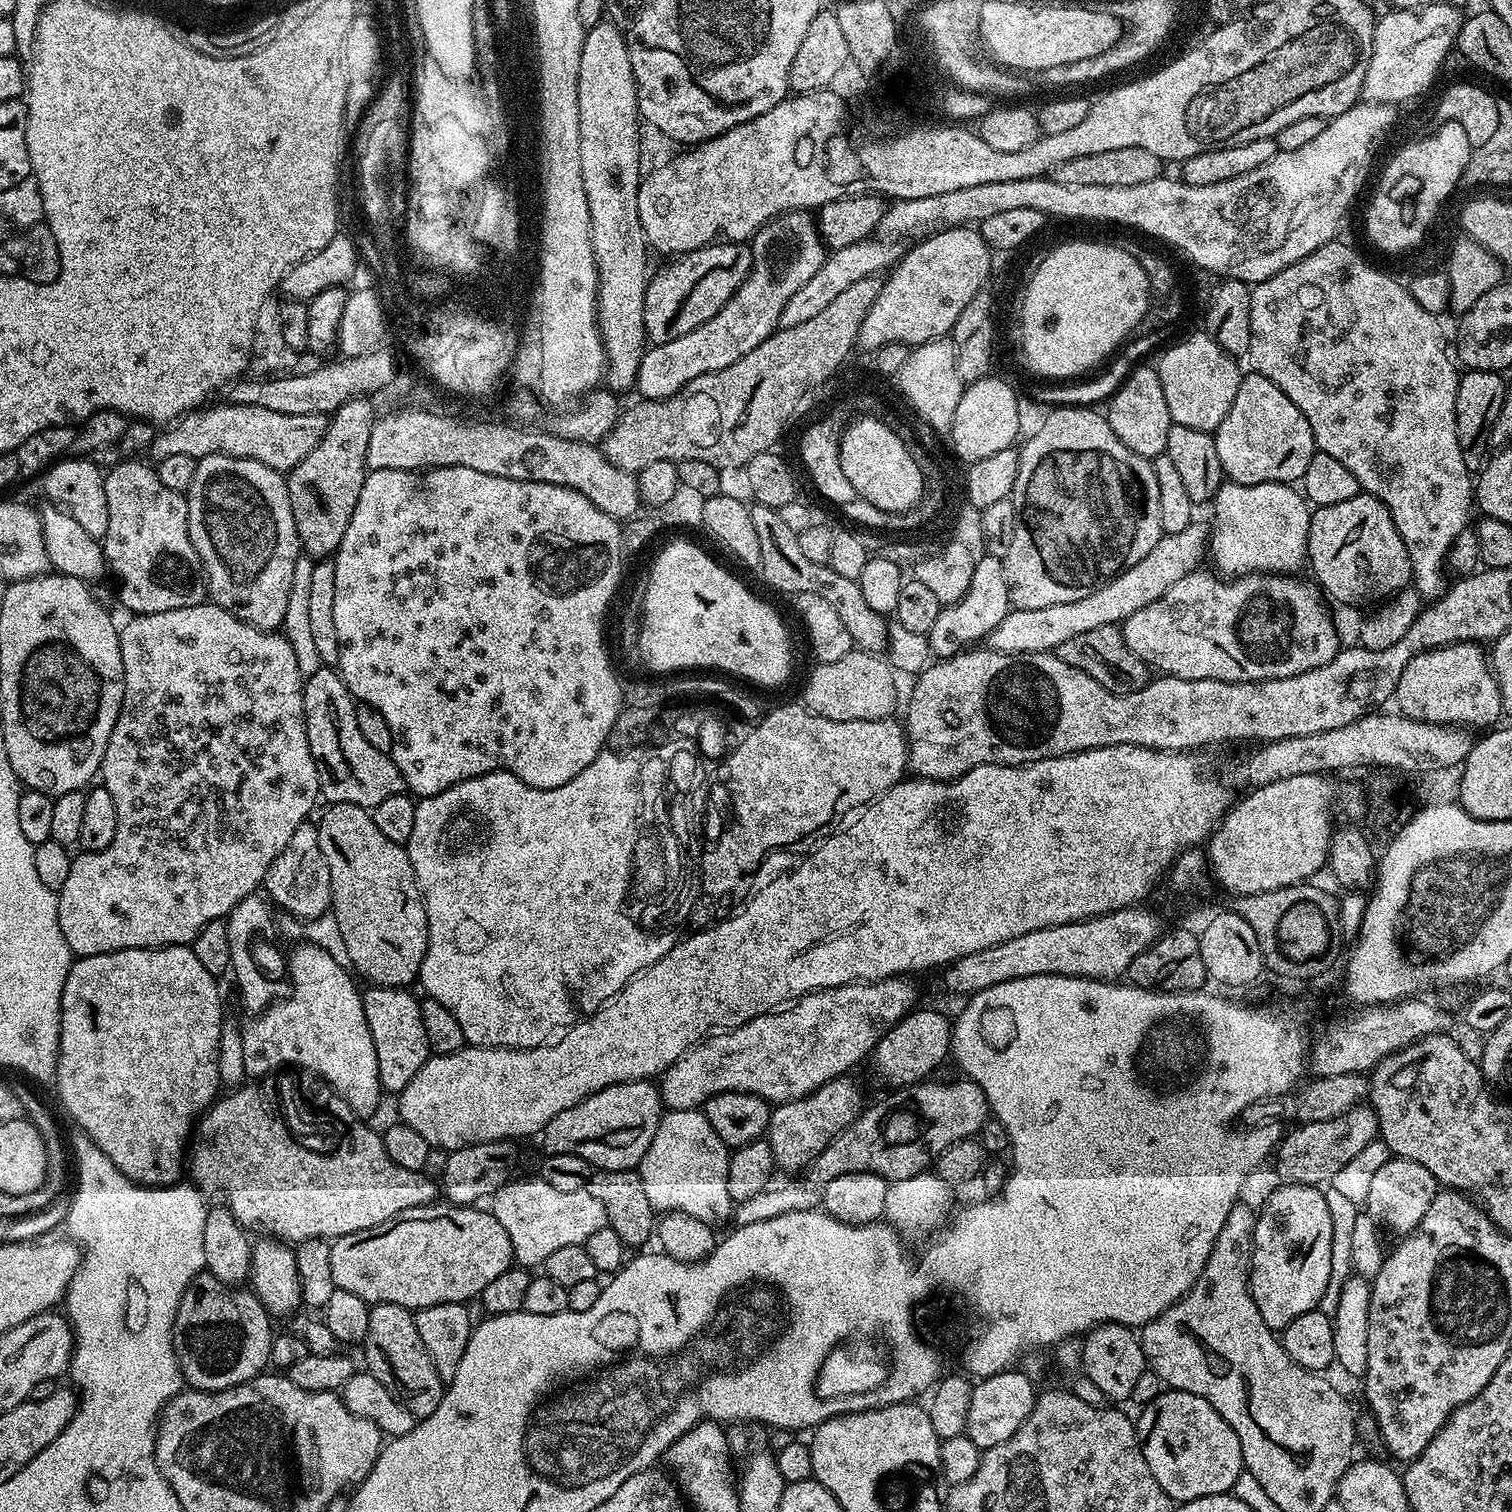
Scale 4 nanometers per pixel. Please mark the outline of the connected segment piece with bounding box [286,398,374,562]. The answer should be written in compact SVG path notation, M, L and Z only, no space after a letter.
M368 398L347 400L339 410L331 413L322 442L318 442L318 446L314 446L314 450L310 450L310 454L306 454L306 458L302 458L298 466L294 466L292 471L287 473L288 497L300 547L303 555L311 556L313 561L319 562L331 557L338 550L342 534L346 534L346 526L350 526L354 506L358 506L358 494L362 494L362 482L366 475L366 445L370 442L370 430L374 419L370 401Z

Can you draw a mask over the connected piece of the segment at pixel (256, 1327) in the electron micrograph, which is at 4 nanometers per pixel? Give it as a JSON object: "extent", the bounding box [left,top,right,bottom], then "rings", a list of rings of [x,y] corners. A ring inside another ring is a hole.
{"extent":[172,1270,274,1392],"rings":[[[207,1270],[195,1276],[182,1294],[172,1327],[172,1341],[178,1358],[183,1383],[198,1392],[221,1392],[253,1380],[269,1367],[270,1346],[274,1329],[273,1317],[263,1307],[252,1290],[243,1292],[243,1287],[224,1284]]]}

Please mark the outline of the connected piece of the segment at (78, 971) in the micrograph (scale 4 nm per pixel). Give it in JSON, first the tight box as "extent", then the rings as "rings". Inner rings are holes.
{"extent":[54,944,224,1188],"rings":[[[171,944],[168,948],[127,948],[126,950],[118,950],[117,952],[107,952],[106,954],[98,954],[97,956],[81,956],[73,959],[70,970],[66,974],[66,982],[62,986],[62,1006],[60,1007],[60,1053],[58,1054],[58,1062],[56,1063],[56,1075],[54,1077],[54,1085],[60,1090],[60,1100],[64,1103],[64,1108],[70,1115],[76,1119],[76,1124],[80,1127],[79,1131],[85,1136],[89,1136],[95,1144],[102,1150],[102,1154],[106,1154],[106,1158],[110,1158],[110,1162],[114,1162],[114,1166],[126,1178],[133,1180],[135,1184],[146,1184],[149,1188],[167,1188],[181,1179],[180,1171],[186,1168],[186,1149],[190,1144],[190,1137],[194,1132],[194,1125],[199,1121],[200,1117],[212,1107],[217,1099],[220,1088],[220,1023],[224,1020],[224,1004],[220,1001],[220,988],[217,977],[210,974],[210,970],[205,970],[198,963],[198,958],[194,958],[191,947],[183,944]]]}

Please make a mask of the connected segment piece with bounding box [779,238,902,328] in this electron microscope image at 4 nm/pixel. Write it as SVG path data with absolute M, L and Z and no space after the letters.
M869 238L862 242L854 242L854 246L842 246L829 251L818 274L814 274L814 278L810 278L810 282L806 282L802 290L795 292L790 302L786 302L780 315L779 327L789 328L798 326L802 322L810 322L810 318L815 318L819 312L826 310L826 306L830 306L830 302L838 298L838 294L854 286L854 282L859 282L867 276L880 276L887 273L902 255L902 248L896 244L899 243L888 238Z

